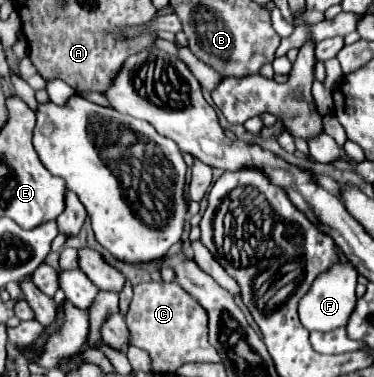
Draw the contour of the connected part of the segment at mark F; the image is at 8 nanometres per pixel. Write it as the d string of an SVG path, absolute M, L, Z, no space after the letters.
M338 262L336 266L332 266L326 274L320 274L312 288L306 292L306 296L302 298L302 302L298 304L298 312L300 312L300 322L304 324L306 330L318 330L318 332L328 332L328 330L336 330L346 326L350 314L354 312L356 306L356 278L358 272L354 270L354 266L350 264L342 264Z

